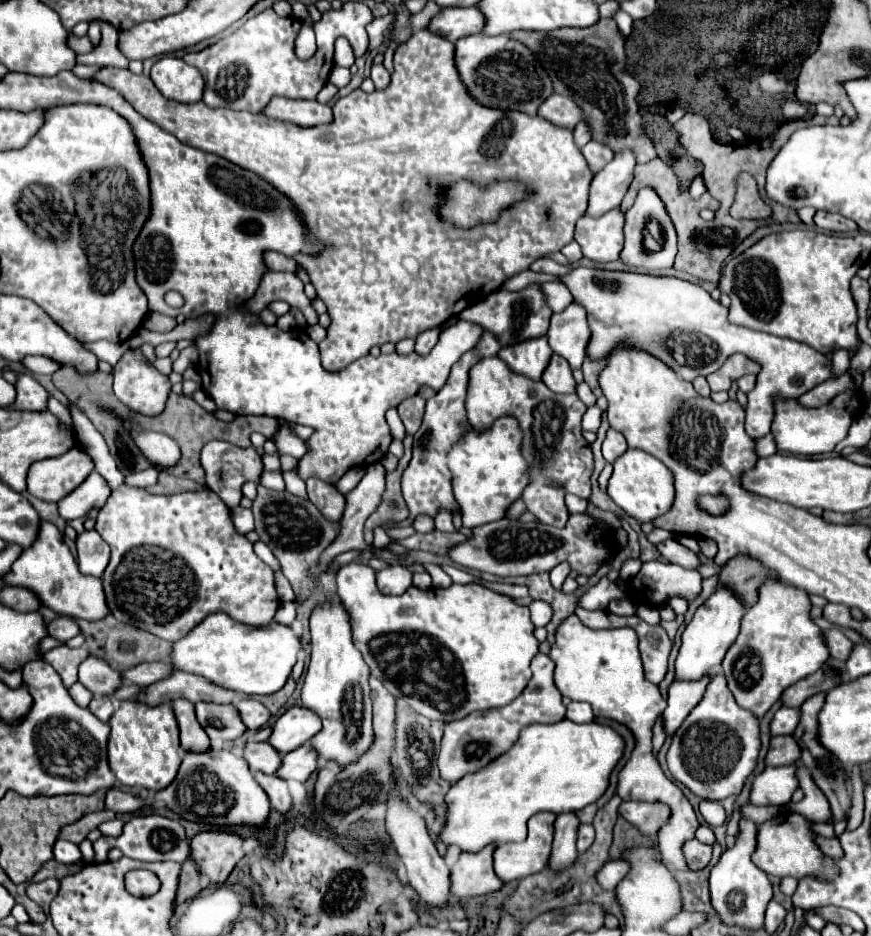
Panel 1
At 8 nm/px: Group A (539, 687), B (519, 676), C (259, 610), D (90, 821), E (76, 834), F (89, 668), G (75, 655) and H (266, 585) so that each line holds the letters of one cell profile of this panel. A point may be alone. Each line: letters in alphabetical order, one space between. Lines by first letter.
A
B
C H
D E
F
G

